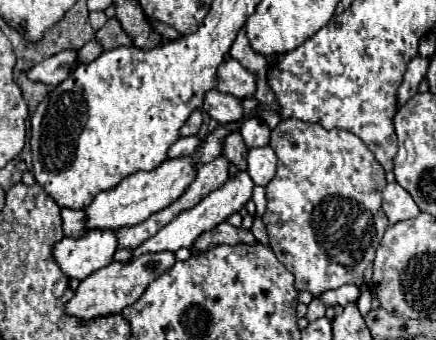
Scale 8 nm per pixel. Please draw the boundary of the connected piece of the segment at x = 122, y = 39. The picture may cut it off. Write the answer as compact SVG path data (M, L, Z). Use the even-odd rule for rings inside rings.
M109 19L99 31L97 31L97 37L95 37L105 51L109 49L115 49L115 47L121 47L121 45L131 45L131 39L125 35L125 31L121 29L119 21L117 19Z

